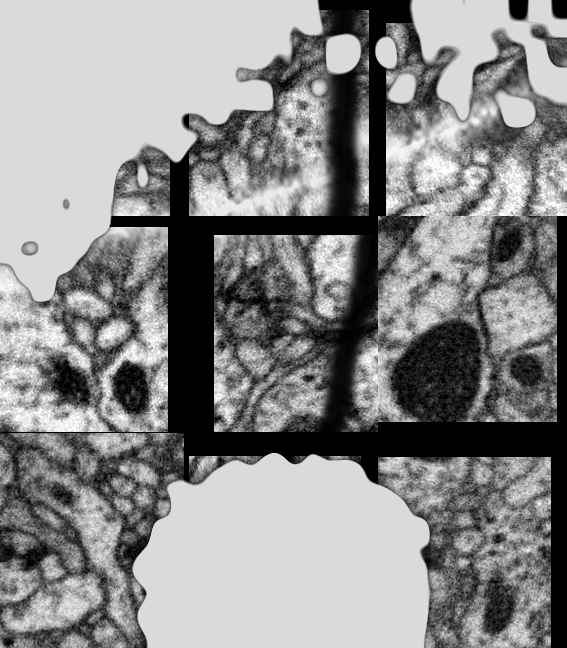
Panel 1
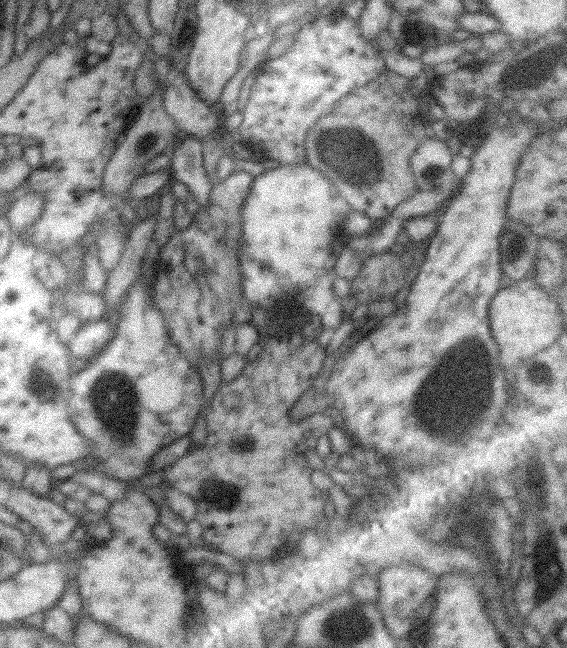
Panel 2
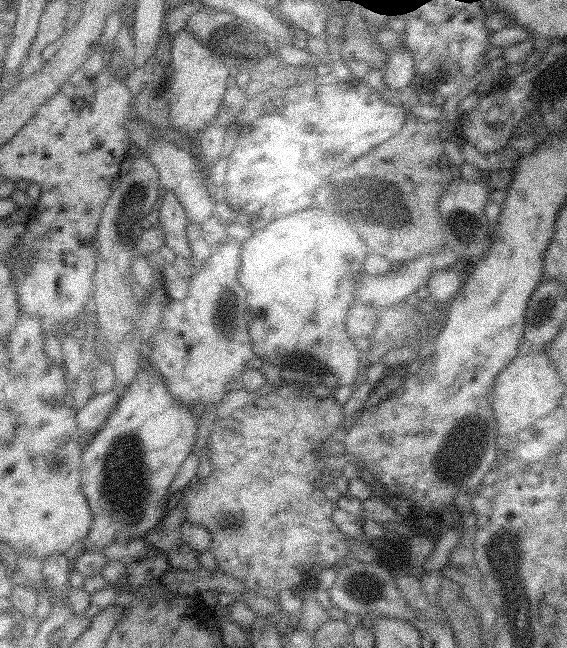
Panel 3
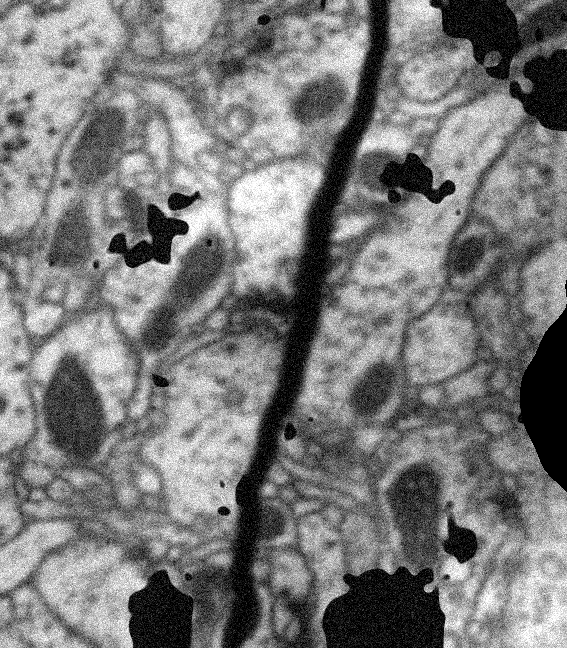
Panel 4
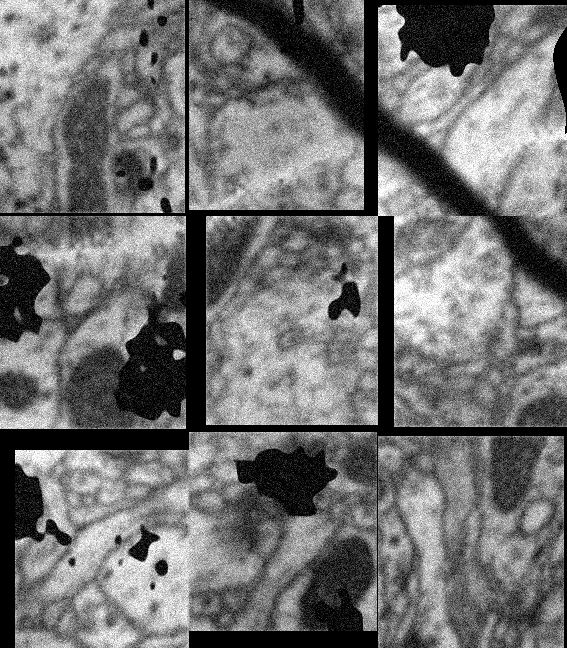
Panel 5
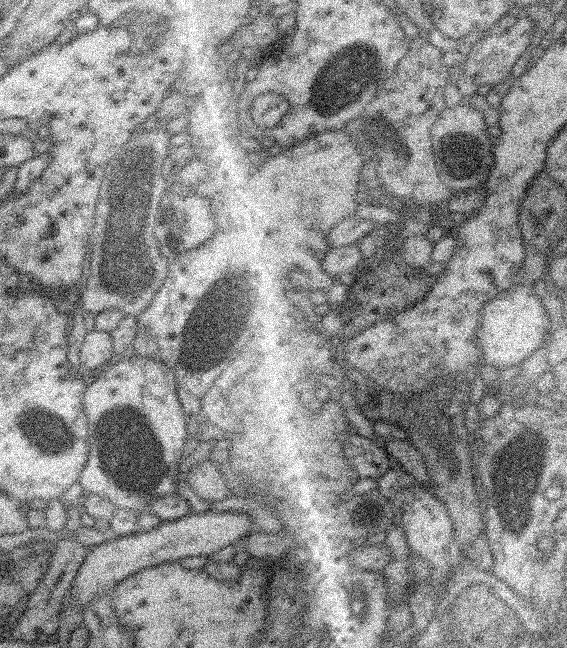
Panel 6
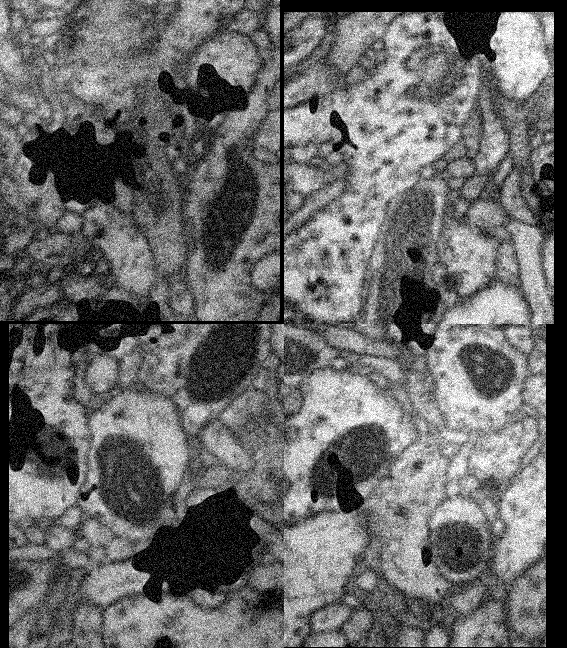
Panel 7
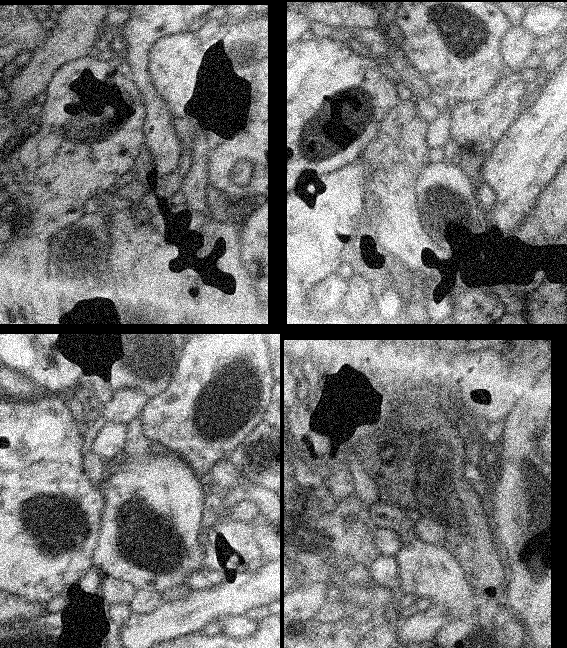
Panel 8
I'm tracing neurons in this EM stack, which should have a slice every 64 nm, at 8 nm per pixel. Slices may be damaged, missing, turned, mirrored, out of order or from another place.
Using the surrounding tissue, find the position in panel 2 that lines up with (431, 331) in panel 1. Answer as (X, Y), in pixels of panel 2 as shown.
(446, 348)

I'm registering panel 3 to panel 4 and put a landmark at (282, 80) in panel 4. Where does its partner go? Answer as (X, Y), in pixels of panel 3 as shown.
(296, 139)

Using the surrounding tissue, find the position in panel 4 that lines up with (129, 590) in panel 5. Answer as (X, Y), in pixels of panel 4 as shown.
(69, 599)

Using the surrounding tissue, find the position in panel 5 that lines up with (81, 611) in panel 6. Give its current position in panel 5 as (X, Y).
(70, 593)

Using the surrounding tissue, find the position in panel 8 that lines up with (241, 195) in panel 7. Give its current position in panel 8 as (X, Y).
(543, 508)

